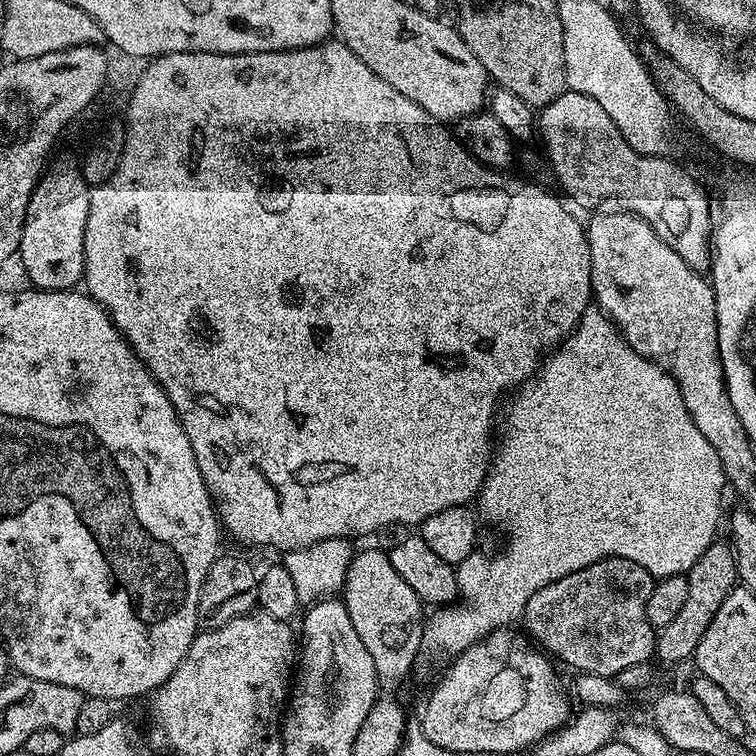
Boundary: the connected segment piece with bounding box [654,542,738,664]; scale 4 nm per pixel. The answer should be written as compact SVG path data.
M713 542L706 554L694 562L694 566L686 574L690 590L686 593L685 605L682 606L677 617L669 626L662 628L657 635L655 657L664 664L678 664L686 659L688 661L695 655L698 643L713 621L718 607L726 600L732 589L737 587L736 554L732 551L731 543Z

